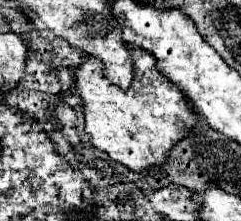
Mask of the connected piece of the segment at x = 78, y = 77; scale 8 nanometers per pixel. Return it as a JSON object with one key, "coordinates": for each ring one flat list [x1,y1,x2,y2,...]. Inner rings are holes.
{"coordinates":[[128,49,134,63,134,79,128,89,120,89,100,75,96,59,84,59,72,69,72,91,82,99,84,131,96,149,106,151,112,161,124,163,132,171,158,169,166,159,170,147,184,137,196,123,192,107,178,89,156,69,156,59,144,49]]}

